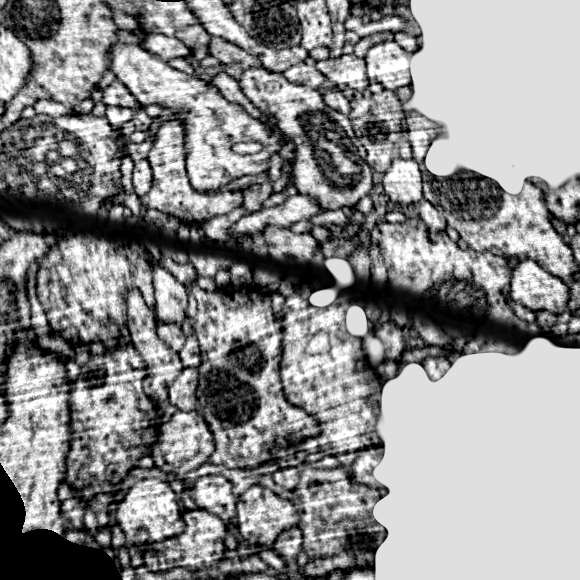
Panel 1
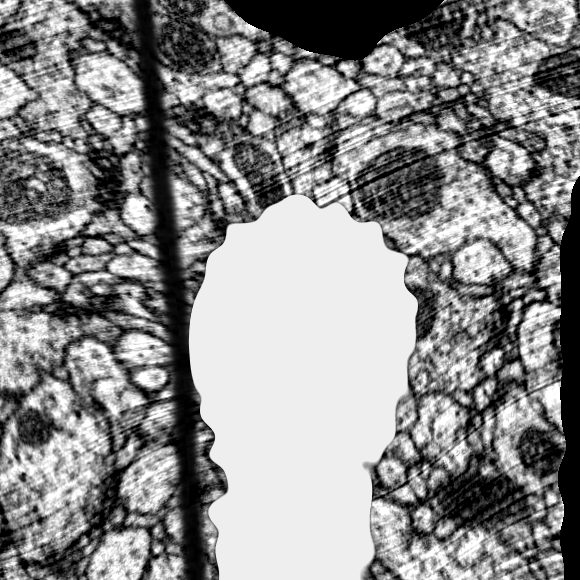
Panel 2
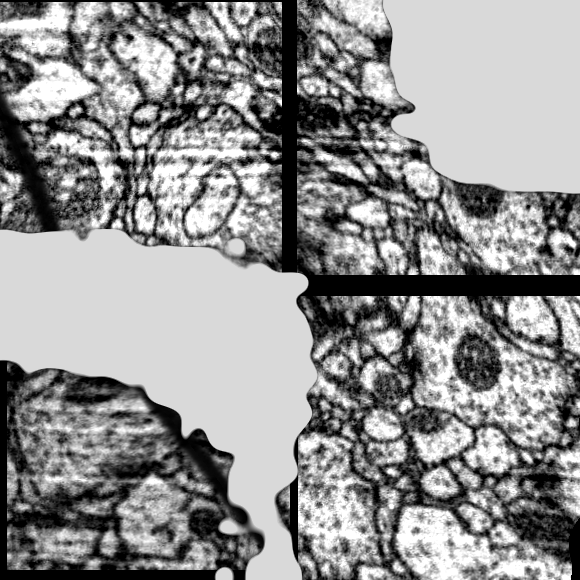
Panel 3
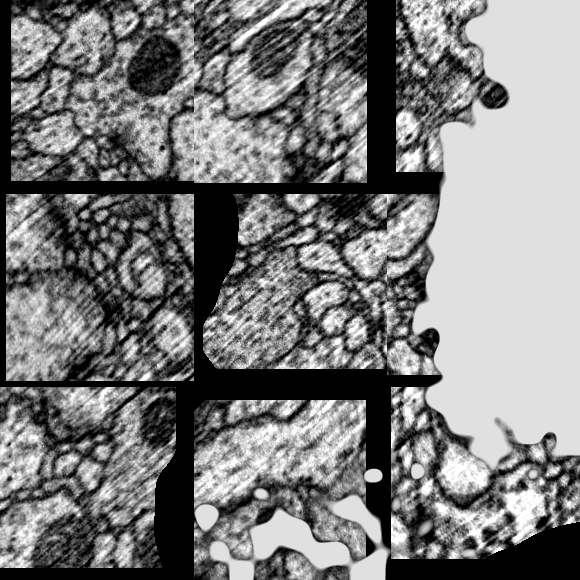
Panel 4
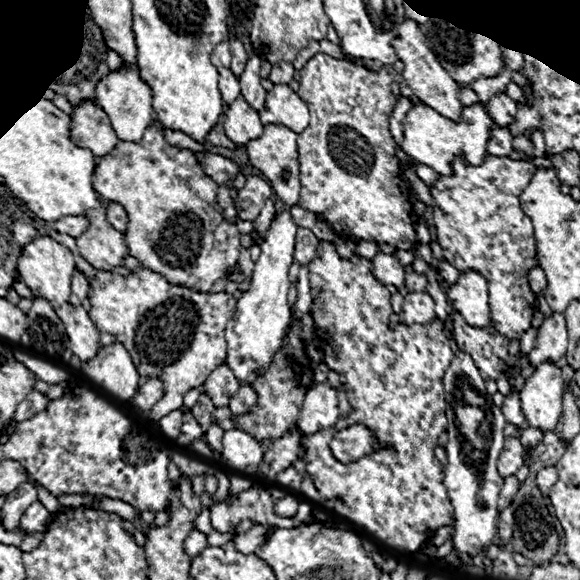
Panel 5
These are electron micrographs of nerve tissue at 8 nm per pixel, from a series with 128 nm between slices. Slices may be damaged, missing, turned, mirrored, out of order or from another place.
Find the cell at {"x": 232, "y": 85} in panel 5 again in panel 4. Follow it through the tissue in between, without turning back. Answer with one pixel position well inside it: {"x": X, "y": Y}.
{"x": 331, "y": 324}

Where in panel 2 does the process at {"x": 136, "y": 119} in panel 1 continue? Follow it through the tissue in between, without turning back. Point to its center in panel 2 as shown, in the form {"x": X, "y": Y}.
{"x": 131, "y": 177}

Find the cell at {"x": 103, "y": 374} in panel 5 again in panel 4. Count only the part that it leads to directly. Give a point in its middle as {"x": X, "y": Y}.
{"x": 88, "y": 40}

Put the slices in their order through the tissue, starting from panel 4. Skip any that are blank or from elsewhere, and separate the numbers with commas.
4, 1, 2, 3, 5

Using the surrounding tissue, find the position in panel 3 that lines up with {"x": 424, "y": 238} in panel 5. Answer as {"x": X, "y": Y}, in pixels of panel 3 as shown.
{"x": 441, "y": 236}

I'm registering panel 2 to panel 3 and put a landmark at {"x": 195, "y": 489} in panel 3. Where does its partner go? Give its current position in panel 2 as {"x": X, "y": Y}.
{"x": 142, "y": 515}

